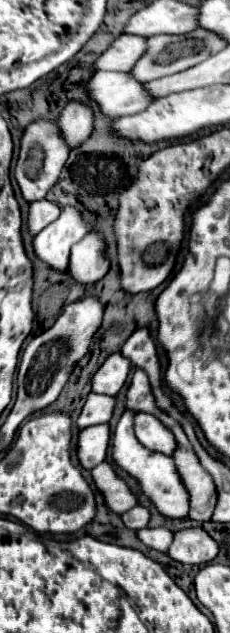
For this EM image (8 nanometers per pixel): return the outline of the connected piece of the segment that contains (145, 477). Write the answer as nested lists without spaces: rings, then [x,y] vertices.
[[[126,410],[122,414],[116,430],[114,430],[114,452],[112,452],[112,456],[114,456],[116,464],[140,482],[142,492],[156,504],[156,508],[164,516],[186,518],[188,516],[188,506],[190,506],[190,500],[188,500],[190,494],[188,494],[184,482],[180,480],[180,474],[178,474],[178,468],[176,468],[174,460],[160,454],[160,452],[152,452],[138,442],[138,438],[134,436],[134,416],[136,416],[134,410]]]

